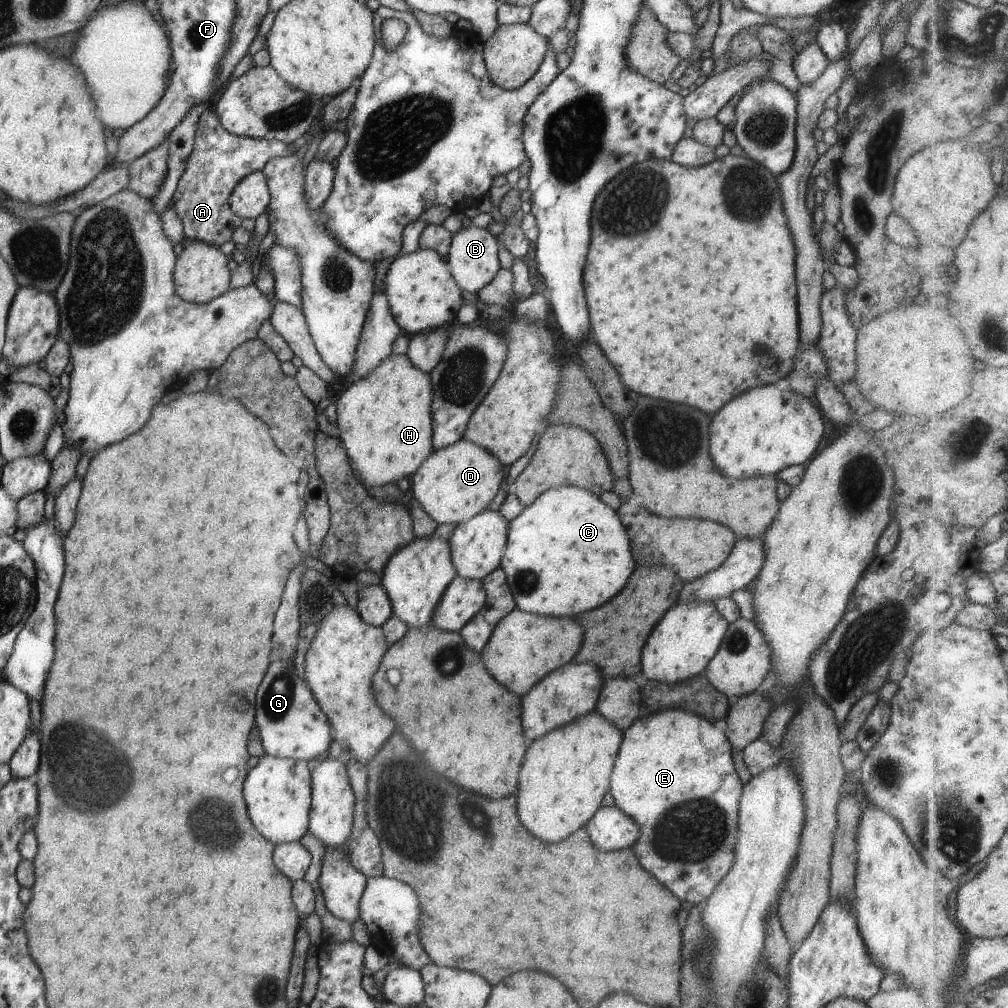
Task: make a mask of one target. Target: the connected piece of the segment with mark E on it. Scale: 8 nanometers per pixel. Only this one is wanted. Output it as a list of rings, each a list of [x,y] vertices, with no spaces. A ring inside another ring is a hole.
[[[663,709],[655,714],[649,713],[637,717],[628,727],[622,731],[620,745],[618,746],[617,758],[613,764],[613,772],[611,772],[611,786],[609,786],[609,794],[613,796],[613,802],[621,812],[630,816],[639,827],[639,836],[632,844],[631,849],[639,861],[640,866],[643,866],[647,872],[655,876],[655,880],[659,884],[663,884],[669,892],[673,892],[673,896],[677,900],[687,900],[687,902],[701,902],[710,895],[710,892],[715,888],[715,885],[725,876],[728,868],[731,866],[734,859],[734,846],[738,835],[737,826],[737,811],[738,800],[742,793],[742,786],[731,759],[732,746],[729,744],[724,732],[713,725],[713,722],[696,715],[694,712],[689,712],[683,709]]]

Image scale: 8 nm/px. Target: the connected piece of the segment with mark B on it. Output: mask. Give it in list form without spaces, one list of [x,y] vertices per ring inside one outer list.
[[[474,225],[461,227],[452,234],[452,239],[448,248],[448,265],[453,280],[460,290],[467,292],[477,292],[491,279],[500,269],[498,261],[498,240],[496,234],[489,232],[485,227],[478,228]]]

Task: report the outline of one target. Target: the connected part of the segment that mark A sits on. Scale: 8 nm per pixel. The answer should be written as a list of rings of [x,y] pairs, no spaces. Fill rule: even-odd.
[[[209,107],[204,109],[198,115],[191,152],[185,161],[184,169],[171,195],[172,210],[175,211],[175,214],[179,217],[180,223],[182,224],[185,242],[201,241],[216,246],[217,248],[224,242],[231,243],[231,232],[241,224],[242,220],[242,218],[235,216],[229,208],[228,196],[230,195],[231,189],[246,174],[261,170],[265,162],[271,157],[286,157],[293,153],[292,150],[291,145],[286,145],[279,141],[252,139],[232,135],[221,126],[218,116],[213,112],[209,112]]]

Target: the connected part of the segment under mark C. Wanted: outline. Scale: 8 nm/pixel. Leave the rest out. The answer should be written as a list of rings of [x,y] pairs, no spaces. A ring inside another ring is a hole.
[[[571,484],[557,485],[536,496],[531,504],[524,506],[521,512],[508,522],[506,545],[500,558],[499,568],[505,573],[507,586],[511,591],[511,596],[517,609],[543,616],[575,618],[580,612],[602,605],[614,594],[617,594],[620,588],[623,588],[625,581],[629,578],[634,566],[637,564],[636,557],[632,554],[631,541],[619,520],[618,513],[609,508],[604,502],[601,502],[598,495]]]

